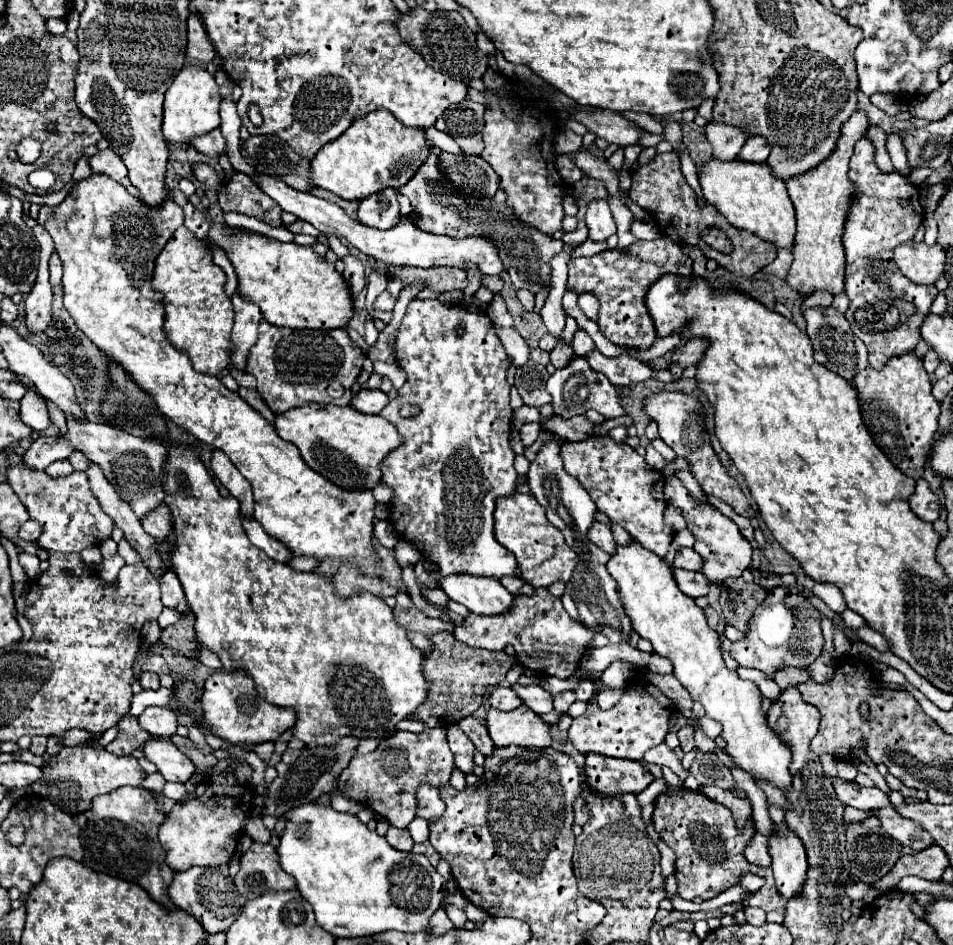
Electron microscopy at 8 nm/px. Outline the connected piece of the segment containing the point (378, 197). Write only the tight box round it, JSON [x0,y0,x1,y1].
[356,189,400,229]

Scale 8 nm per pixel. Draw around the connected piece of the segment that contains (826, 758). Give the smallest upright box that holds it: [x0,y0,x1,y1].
[819,754,837,777]

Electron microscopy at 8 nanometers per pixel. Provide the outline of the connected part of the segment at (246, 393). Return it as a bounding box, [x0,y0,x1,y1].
[238,389,274,425]

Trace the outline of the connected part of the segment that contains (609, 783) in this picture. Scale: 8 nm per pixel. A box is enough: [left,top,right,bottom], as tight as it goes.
[582,755,652,793]

